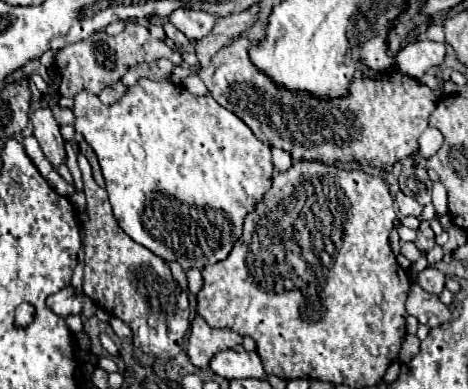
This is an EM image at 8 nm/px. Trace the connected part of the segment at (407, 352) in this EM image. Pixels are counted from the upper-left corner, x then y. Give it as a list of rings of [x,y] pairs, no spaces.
[[[406,335],[404,343],[402,343],[402,351],[400,351],[400,363],[408,363],[414,355],[418,355],[420,351],[420,339],[416,335]]]

